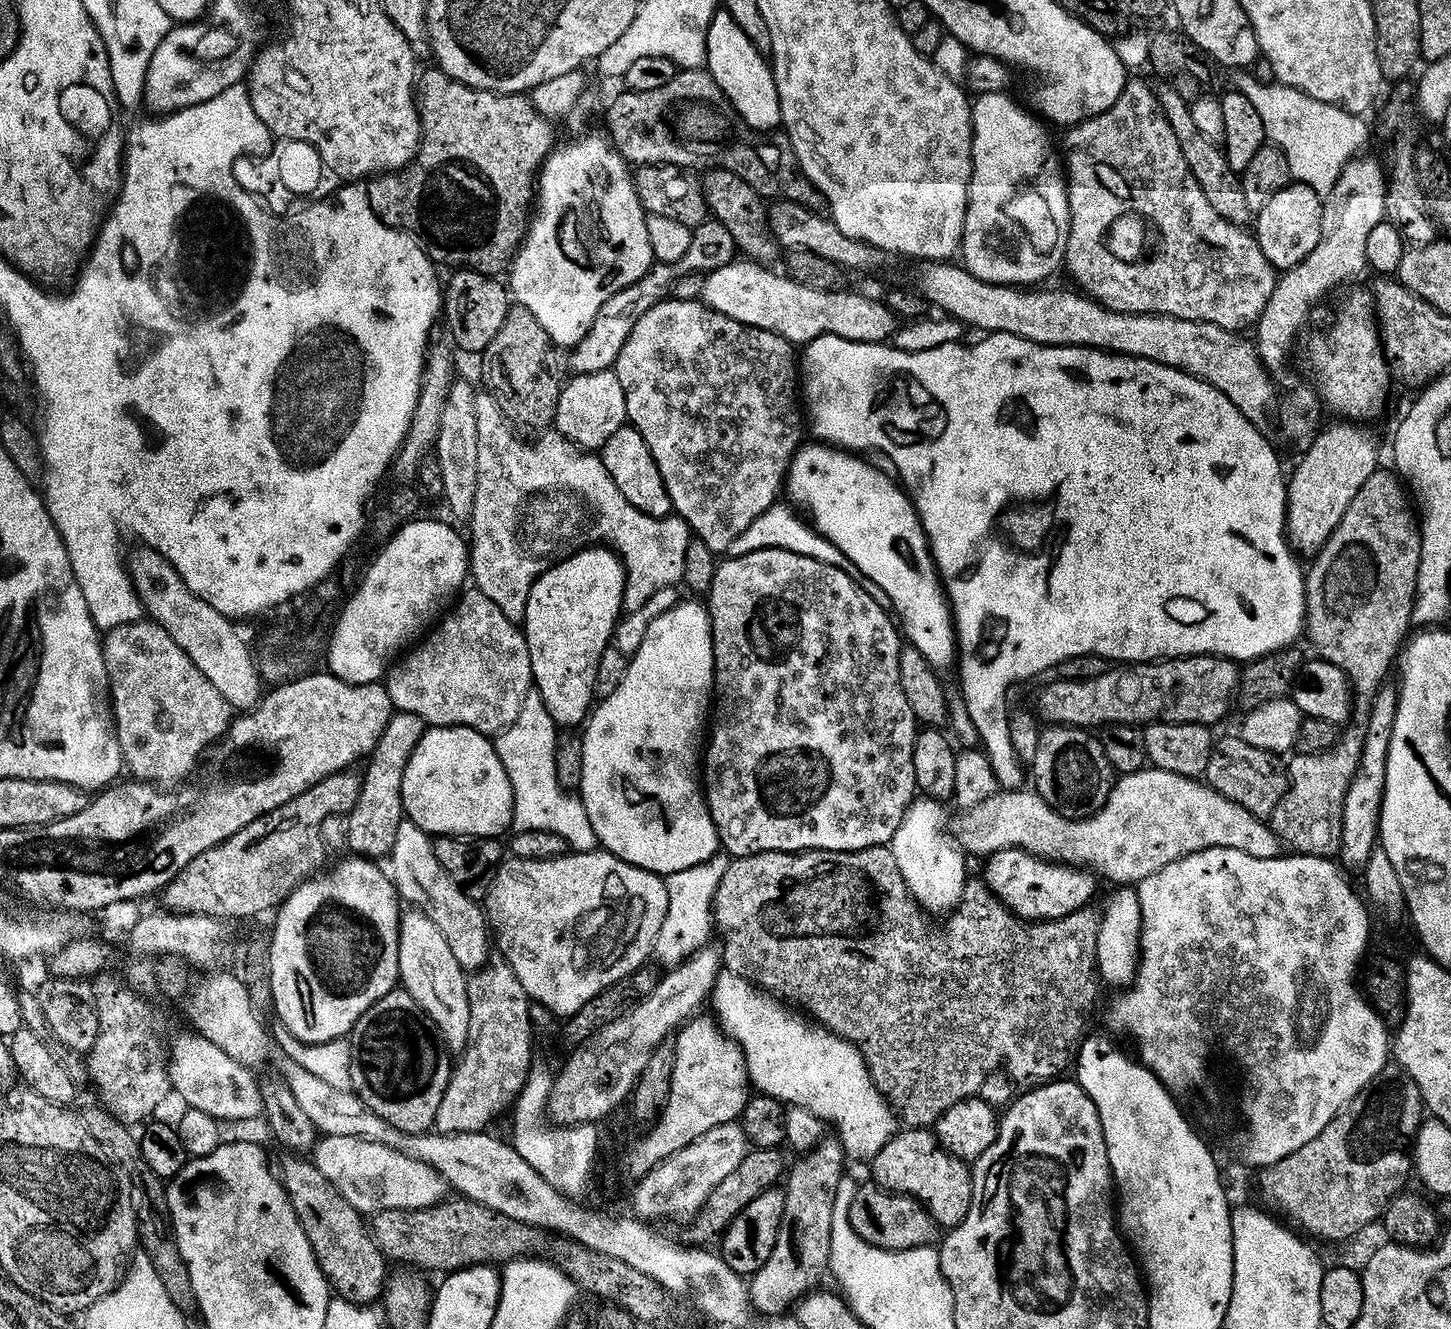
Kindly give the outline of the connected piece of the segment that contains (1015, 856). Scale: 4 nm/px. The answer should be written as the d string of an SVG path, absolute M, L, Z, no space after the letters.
M1003 848L983 861L984 885L1025 922L1057 920L1085 907L1096 892L1097 877L1091 871L1071 864L1054 864L1041 860L1021 848Z

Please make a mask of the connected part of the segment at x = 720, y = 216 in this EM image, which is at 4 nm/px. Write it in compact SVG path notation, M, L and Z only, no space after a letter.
M708 170L701 176L704 177L699 177L698 183L704 195L704 201L708 204L709 213L715 220L722 222L722 226L726 226L726 230L730 230L737 249L747 259L753 260L755 264L775 265L778 245L773 240L771 231L766 227L765 201L753 188L746 186L746 182L742 182L742 178L738 178L738 174L733 172Z

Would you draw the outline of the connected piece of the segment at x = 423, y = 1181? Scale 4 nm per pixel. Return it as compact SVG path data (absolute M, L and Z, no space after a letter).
M360 1136L321 1137L312 1151L312 1161L343 1197L366 1216L384 1209L429 1208L441 1203L448 1191L447 1183L430 1165L384 1143L370 1142Z

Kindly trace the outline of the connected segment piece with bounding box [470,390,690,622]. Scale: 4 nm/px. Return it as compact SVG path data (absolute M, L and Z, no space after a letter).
M487 390L476 393L474 423L478 438L478 482L470 517L470 576L476 579L474 587L486 594L506 618L523 621L530 586L534 586L548 565L589 546L611 548L624 563L624 608L628 612L638 610L650 594L658 594L663 588L676 588L683 581L690 533L688 523L681 516L651 516L642 514L638 506L630 506L622 490L614 486L614 478L606 474L599 455L581 450L556 430L540 434L545 436L538 437L533 444L519 440L517 429L509 424Z

